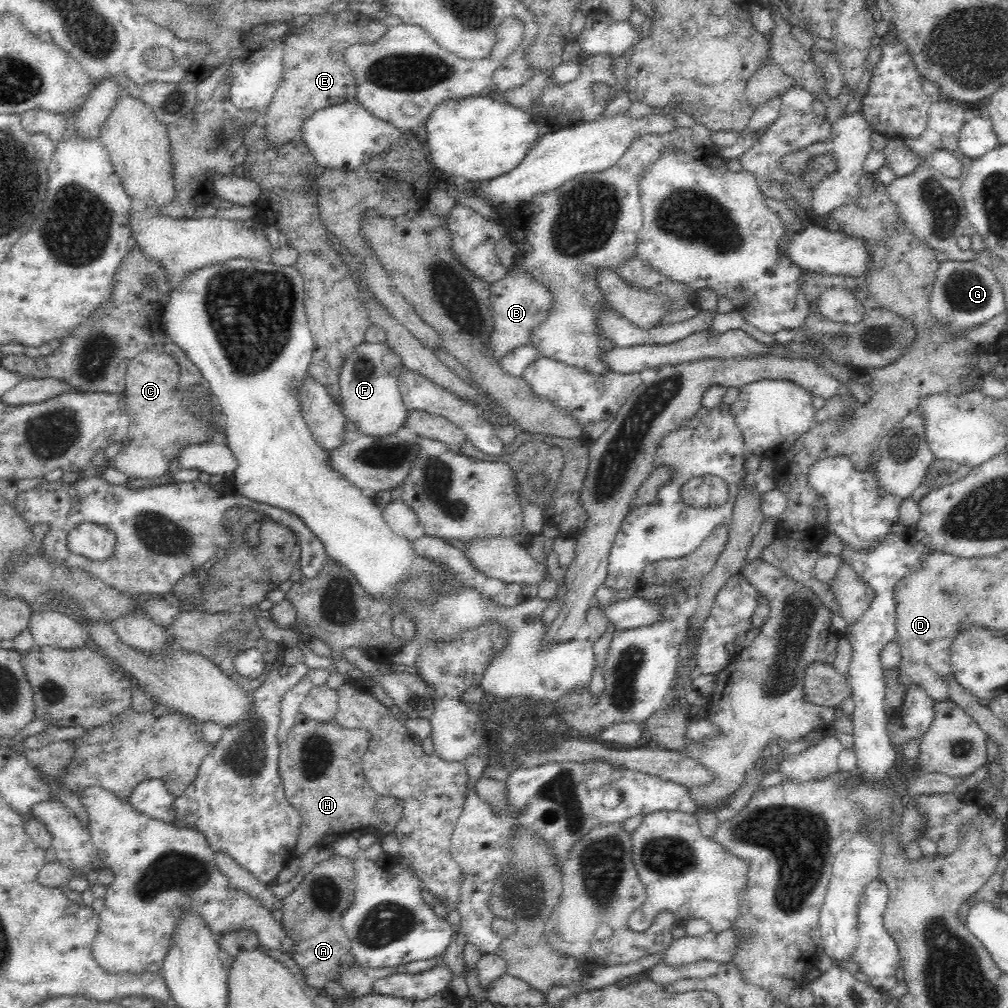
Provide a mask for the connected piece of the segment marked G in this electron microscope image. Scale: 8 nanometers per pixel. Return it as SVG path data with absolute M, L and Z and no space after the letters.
M948 260L939 264L934 274L933 289L929 300L930 312L941 322L948 332L962 337L962 330L974 328L985 320L1005 310L1002 285L992 272L974 261Z

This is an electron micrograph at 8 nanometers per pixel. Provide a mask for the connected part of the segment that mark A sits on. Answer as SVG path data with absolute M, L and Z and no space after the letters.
M332 854L328 860L315 865L312 870L306 873L299 885L287 896L280 899L282 917L280 925L284 928L286 937L294 942L294 949L288 953L296 962L305 983L308 987L318 990L325 990L329 981L340 982L340 971L358 966L354 956L351 954L351 941L341 925L341 918L344 911L353 903L355 896L355 884L353 860L346 859L340 855Z

